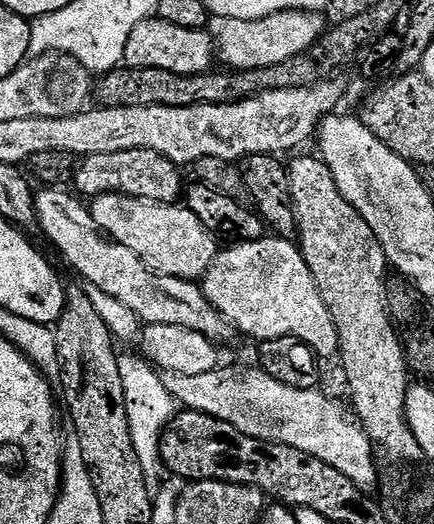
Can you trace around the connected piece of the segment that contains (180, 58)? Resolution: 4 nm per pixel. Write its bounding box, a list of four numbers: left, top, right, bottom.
[122,18,217,74]

